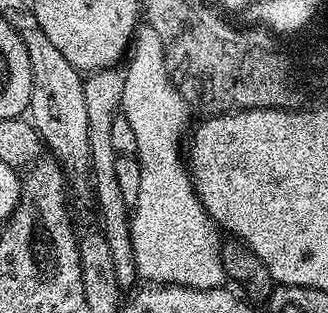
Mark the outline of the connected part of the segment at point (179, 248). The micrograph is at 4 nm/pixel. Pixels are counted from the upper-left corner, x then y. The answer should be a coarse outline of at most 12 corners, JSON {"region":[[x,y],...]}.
{"region":[[138,27],[121,114],[137,140],[138,277],[220,289],[221,230],[185,161],[188,99]]}

